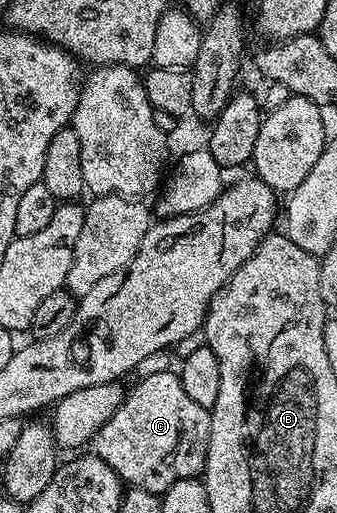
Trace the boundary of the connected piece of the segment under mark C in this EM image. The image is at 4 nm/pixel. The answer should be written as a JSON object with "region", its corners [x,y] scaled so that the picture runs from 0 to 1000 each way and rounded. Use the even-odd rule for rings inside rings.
{"region":[[[525,725],[409,735],[401,745],[383,752],[368,786],[344,793],[344,809],[279,850],[273,883],[309,895],[377,947],[478,965],[510,942],[588,930],[608,916],[623,799],[549,766]]]}

